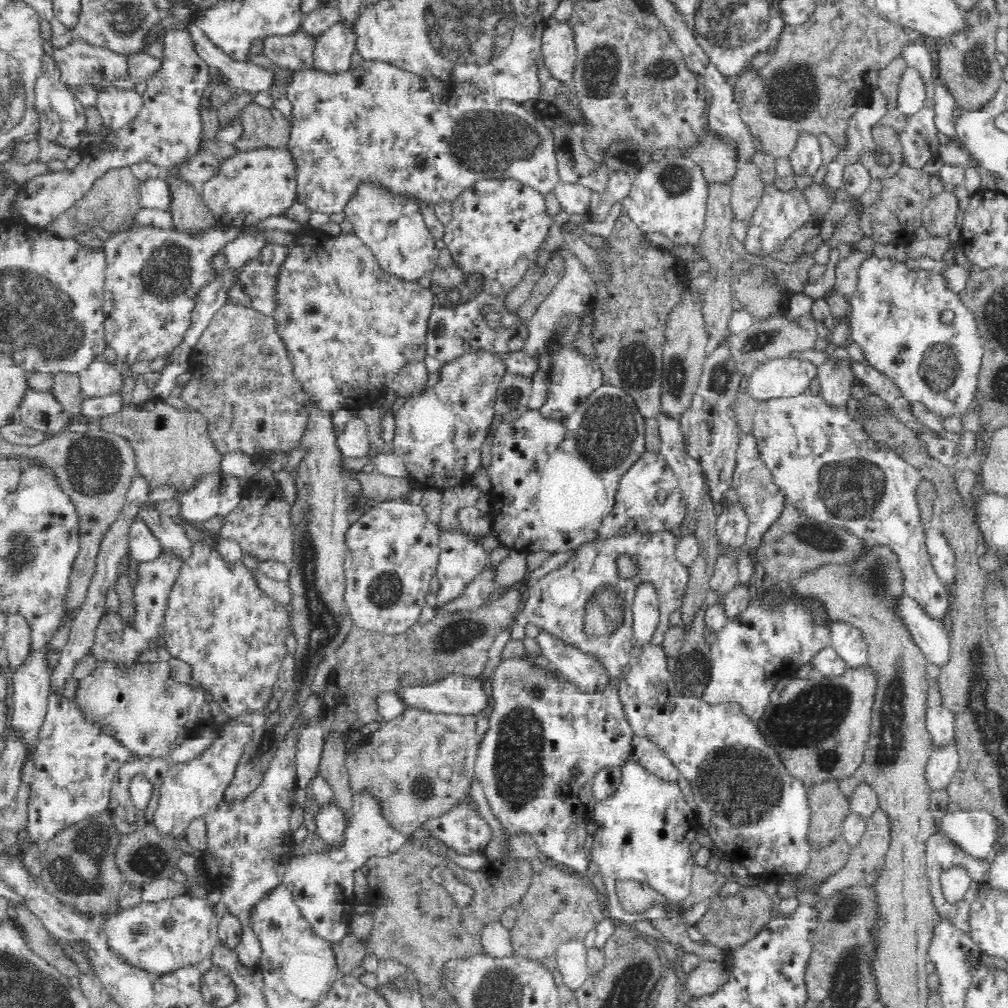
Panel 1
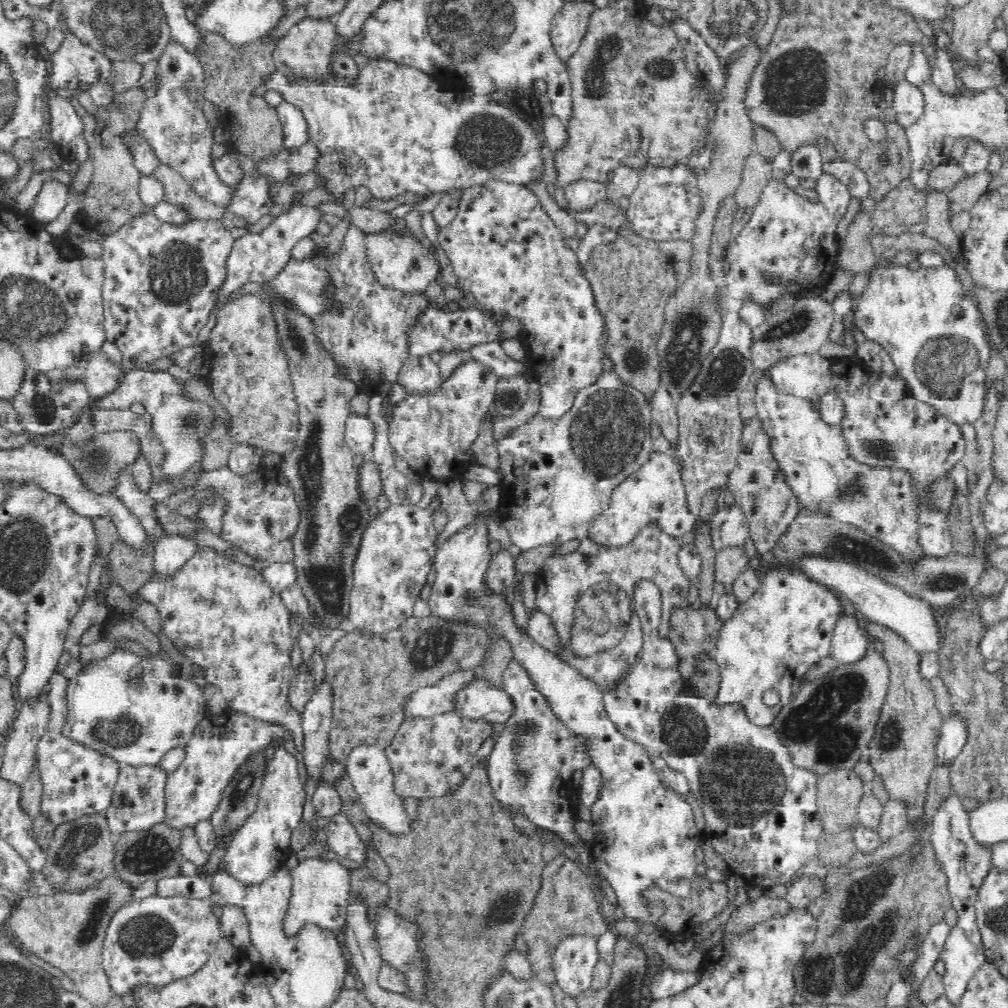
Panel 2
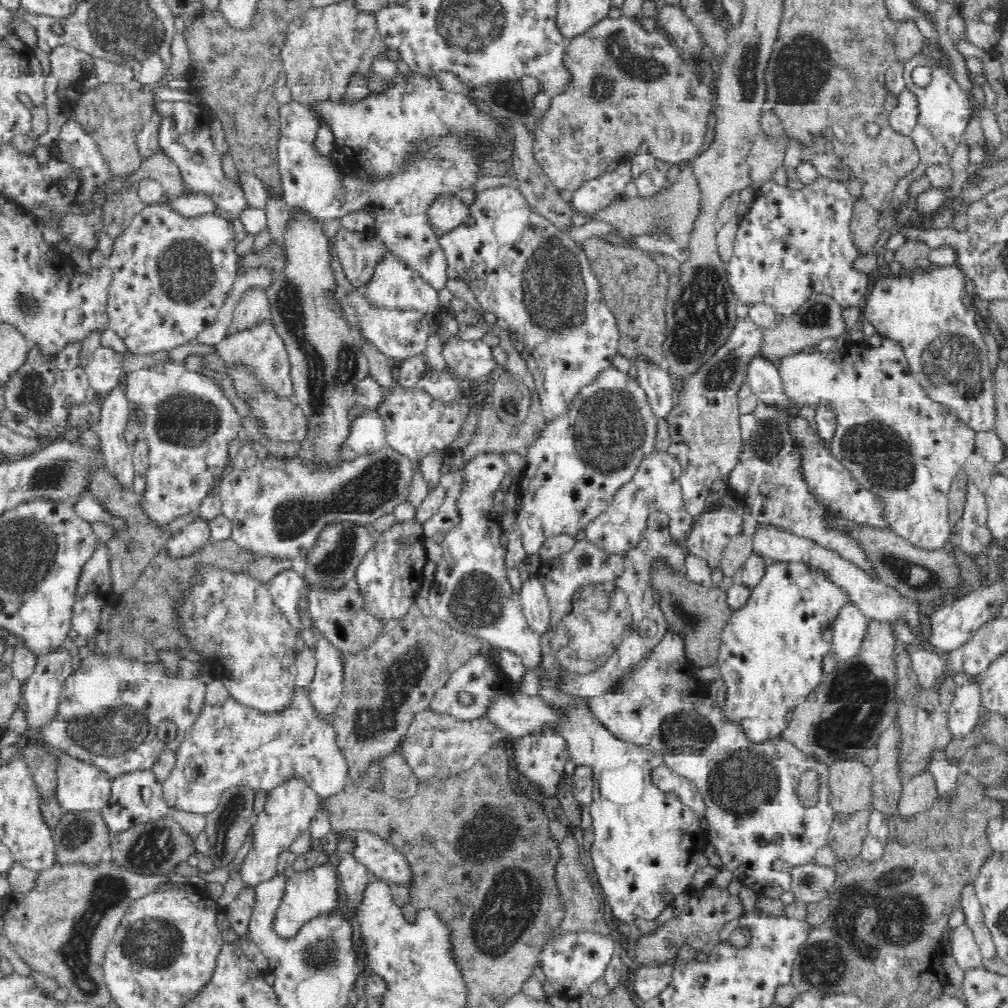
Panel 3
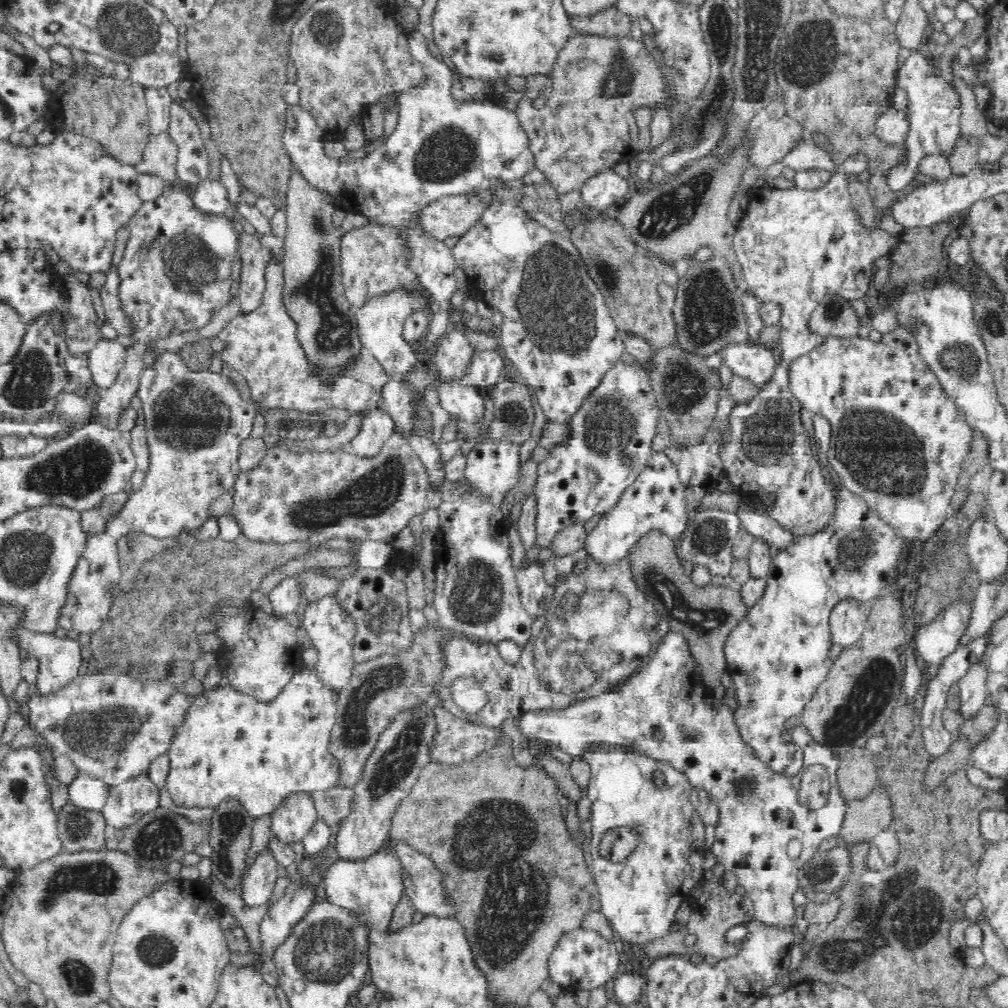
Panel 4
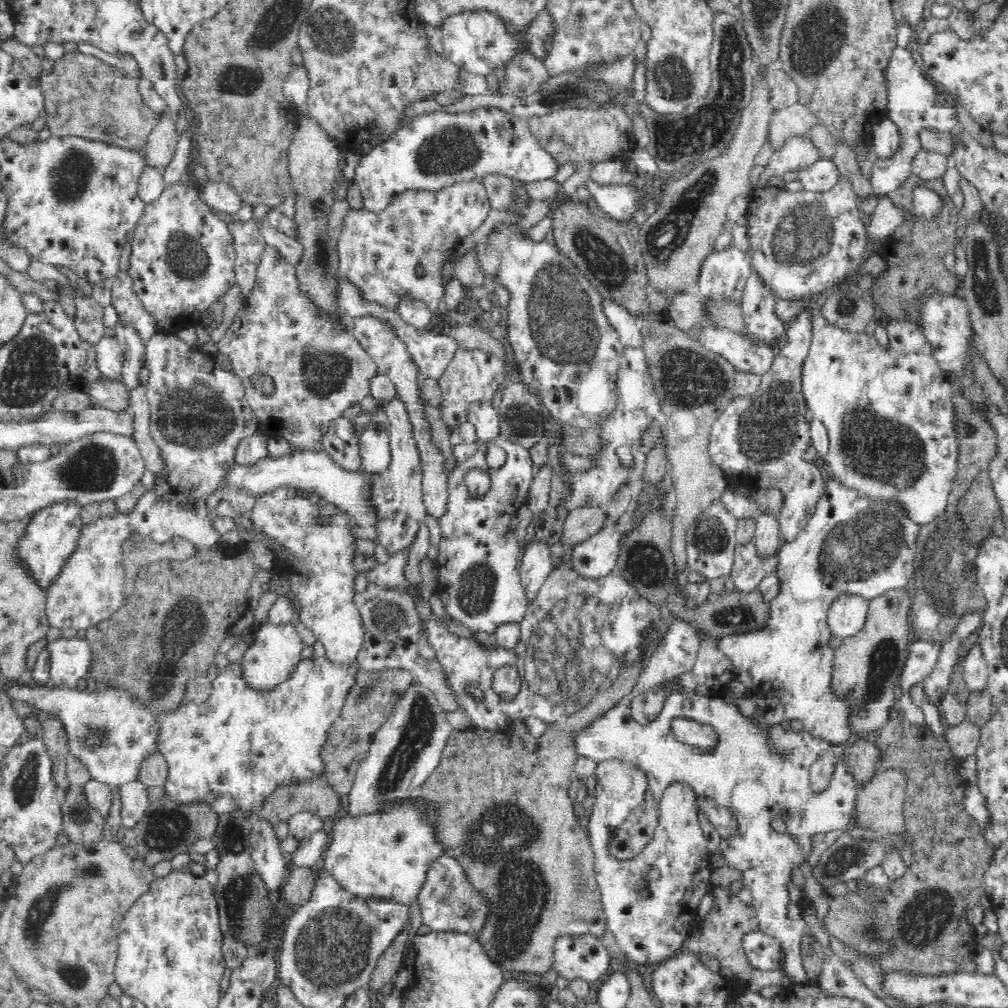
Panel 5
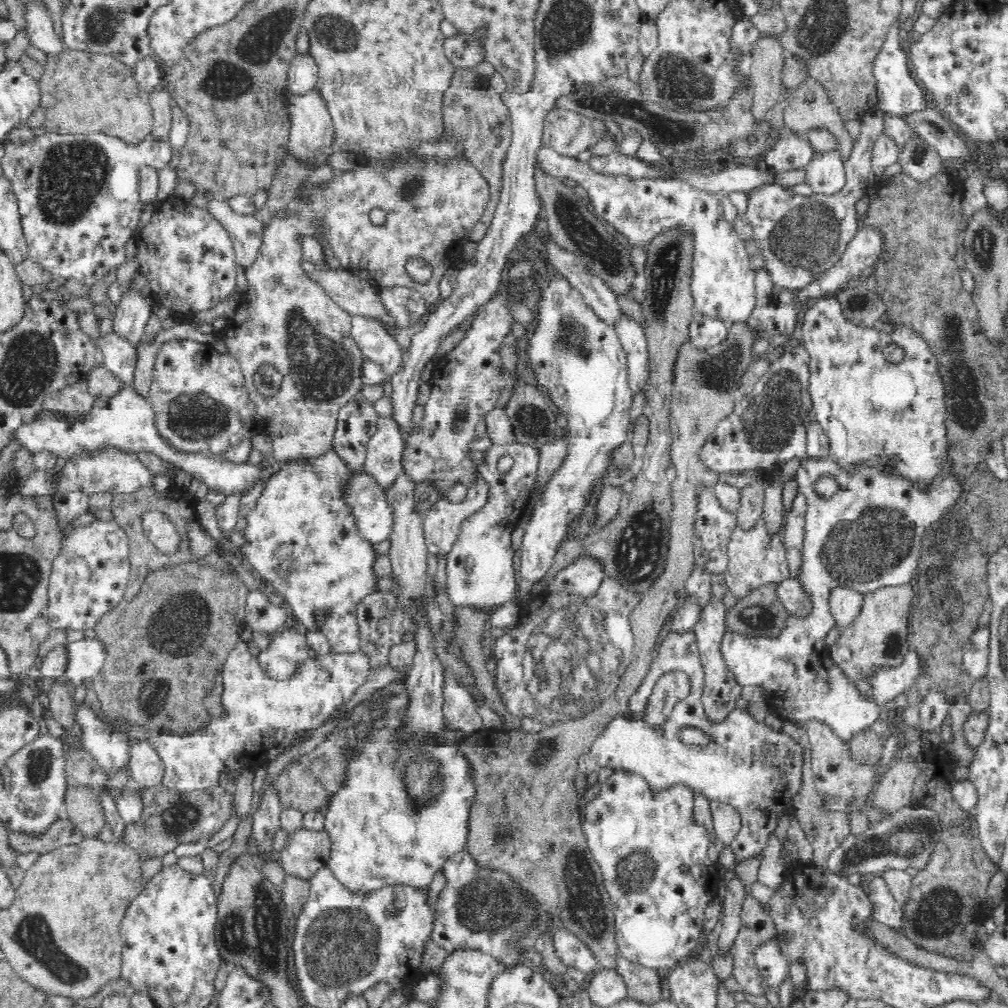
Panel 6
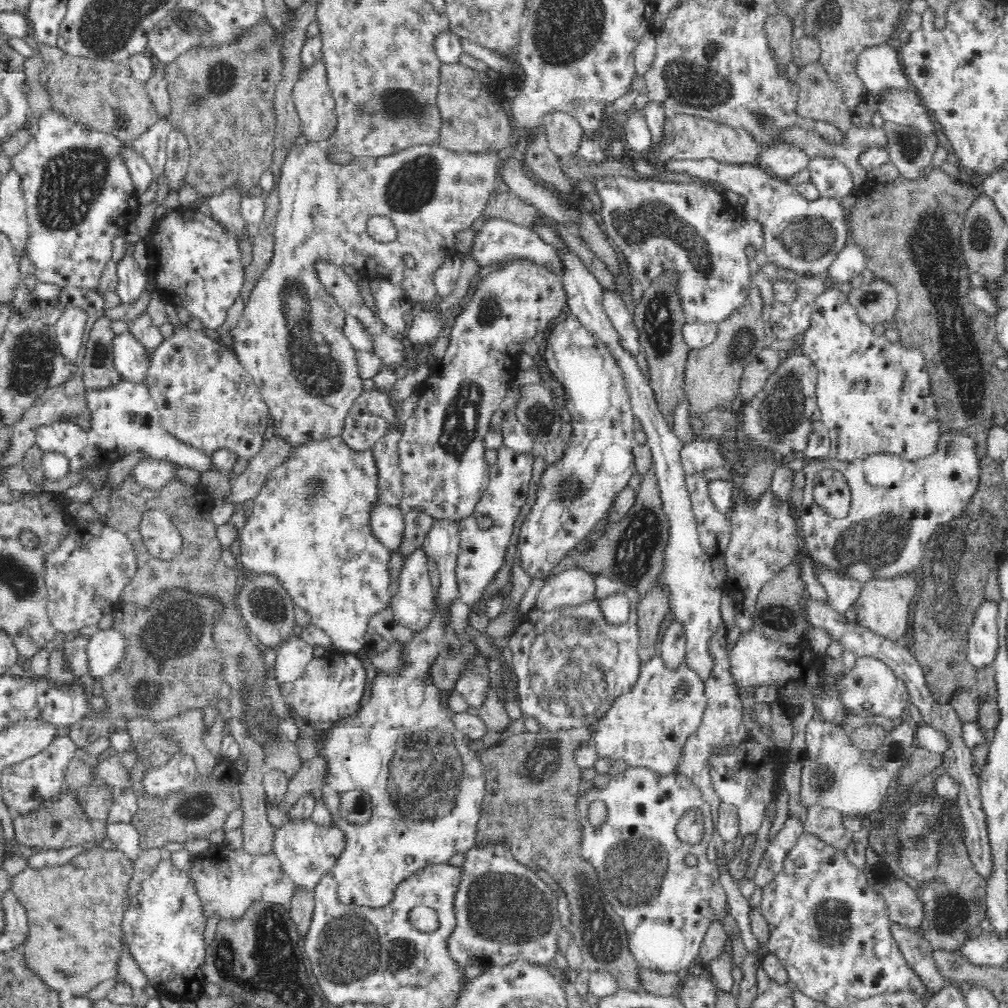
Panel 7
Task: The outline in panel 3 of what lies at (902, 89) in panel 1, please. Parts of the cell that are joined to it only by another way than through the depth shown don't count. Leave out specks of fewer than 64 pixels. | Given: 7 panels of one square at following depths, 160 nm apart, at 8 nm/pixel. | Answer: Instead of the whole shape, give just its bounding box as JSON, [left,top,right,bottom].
[889,88,919,134]

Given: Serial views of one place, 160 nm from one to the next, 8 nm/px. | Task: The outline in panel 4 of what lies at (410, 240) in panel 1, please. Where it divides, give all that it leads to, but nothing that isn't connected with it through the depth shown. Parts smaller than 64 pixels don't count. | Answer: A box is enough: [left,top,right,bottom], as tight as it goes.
[356,286,435,380]

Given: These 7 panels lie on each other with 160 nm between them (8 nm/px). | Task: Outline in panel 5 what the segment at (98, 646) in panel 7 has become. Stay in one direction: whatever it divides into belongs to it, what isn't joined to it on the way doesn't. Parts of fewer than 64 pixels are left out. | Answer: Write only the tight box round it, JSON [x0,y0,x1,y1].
[45,636,93,687]

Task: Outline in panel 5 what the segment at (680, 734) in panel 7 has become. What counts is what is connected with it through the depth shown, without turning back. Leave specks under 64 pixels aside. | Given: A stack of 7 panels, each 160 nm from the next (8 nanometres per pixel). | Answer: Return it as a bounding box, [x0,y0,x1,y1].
[571,621,858,983]

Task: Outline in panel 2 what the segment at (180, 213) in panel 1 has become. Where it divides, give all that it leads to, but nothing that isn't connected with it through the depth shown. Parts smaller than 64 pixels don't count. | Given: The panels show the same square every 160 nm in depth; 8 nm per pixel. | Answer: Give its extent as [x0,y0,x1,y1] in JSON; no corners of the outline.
[153,164,225,221]

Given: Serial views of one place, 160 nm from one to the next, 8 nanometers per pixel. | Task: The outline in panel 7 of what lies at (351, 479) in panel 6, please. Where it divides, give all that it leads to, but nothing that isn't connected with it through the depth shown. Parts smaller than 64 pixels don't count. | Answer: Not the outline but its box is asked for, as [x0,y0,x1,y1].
[369,499,404,553]

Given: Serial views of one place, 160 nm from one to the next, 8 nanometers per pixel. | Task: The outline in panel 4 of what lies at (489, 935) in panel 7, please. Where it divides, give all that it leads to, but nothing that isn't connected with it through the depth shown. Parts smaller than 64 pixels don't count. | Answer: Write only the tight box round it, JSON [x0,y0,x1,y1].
[380,838,451,917]

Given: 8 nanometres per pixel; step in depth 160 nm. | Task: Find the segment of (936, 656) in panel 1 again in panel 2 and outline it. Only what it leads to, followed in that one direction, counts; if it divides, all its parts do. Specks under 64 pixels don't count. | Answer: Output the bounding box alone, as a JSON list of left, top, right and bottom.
[800,557,942,655]

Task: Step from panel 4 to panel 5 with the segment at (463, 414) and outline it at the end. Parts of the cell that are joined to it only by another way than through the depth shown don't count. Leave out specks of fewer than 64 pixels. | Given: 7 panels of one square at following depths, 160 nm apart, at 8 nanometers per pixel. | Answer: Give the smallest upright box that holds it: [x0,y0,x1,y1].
[465,400,499,441]

